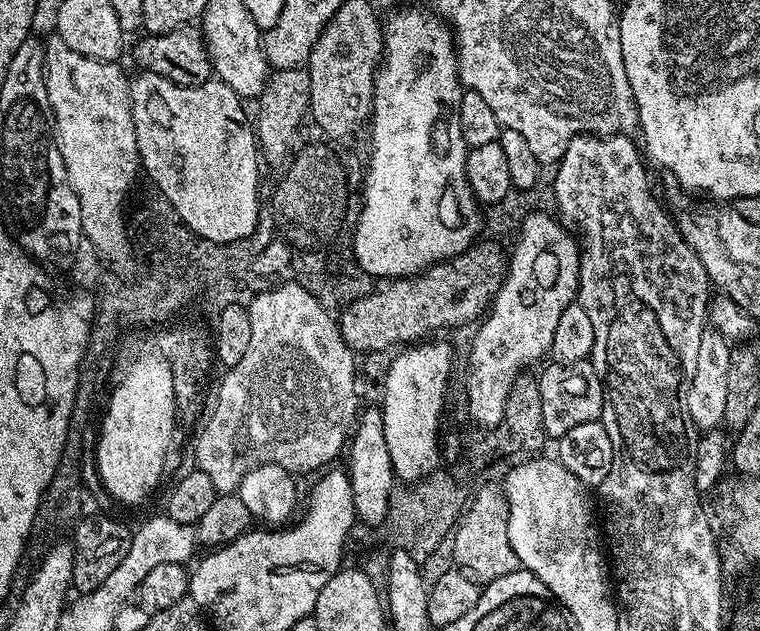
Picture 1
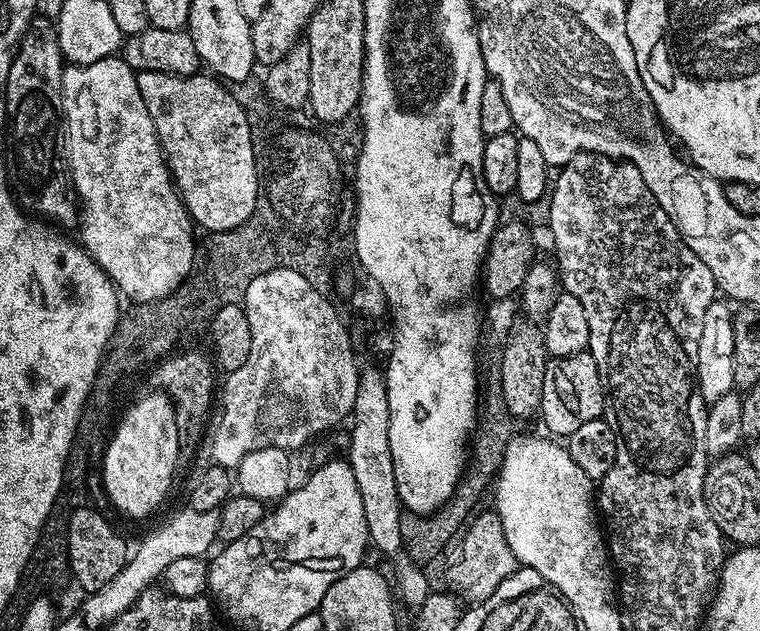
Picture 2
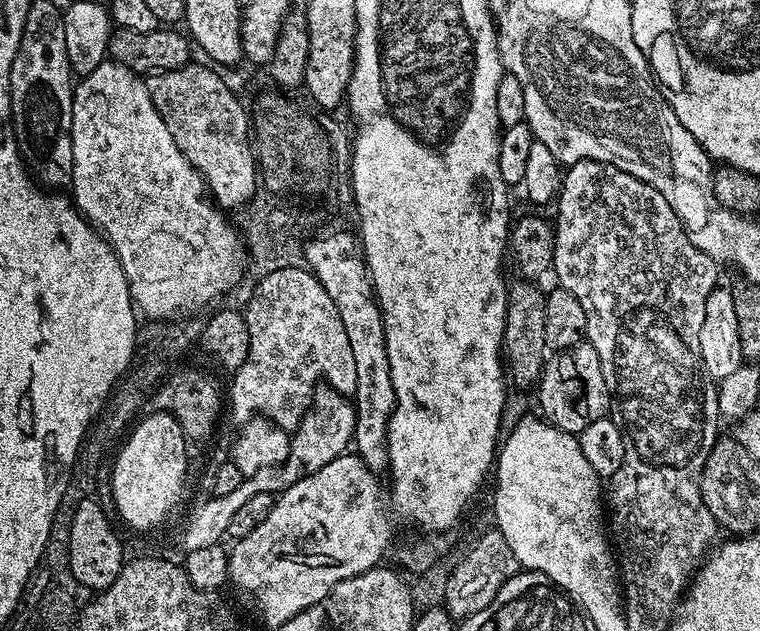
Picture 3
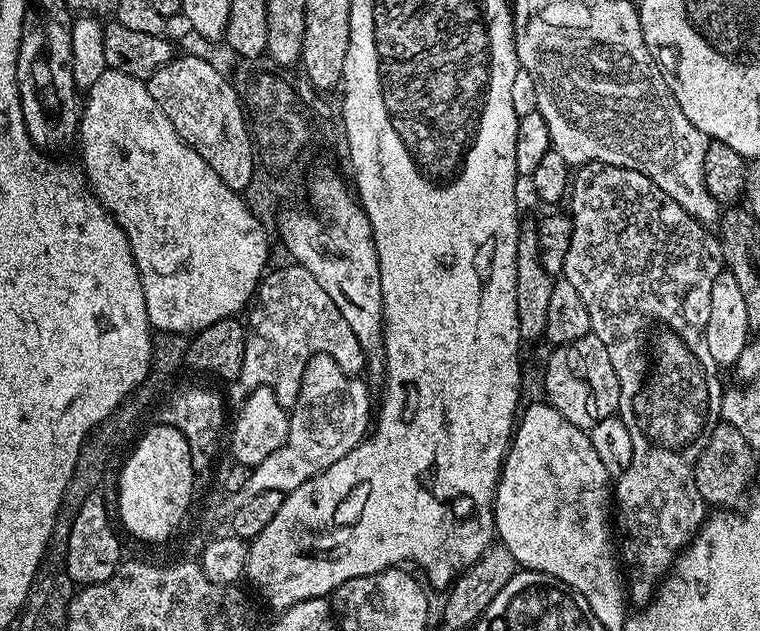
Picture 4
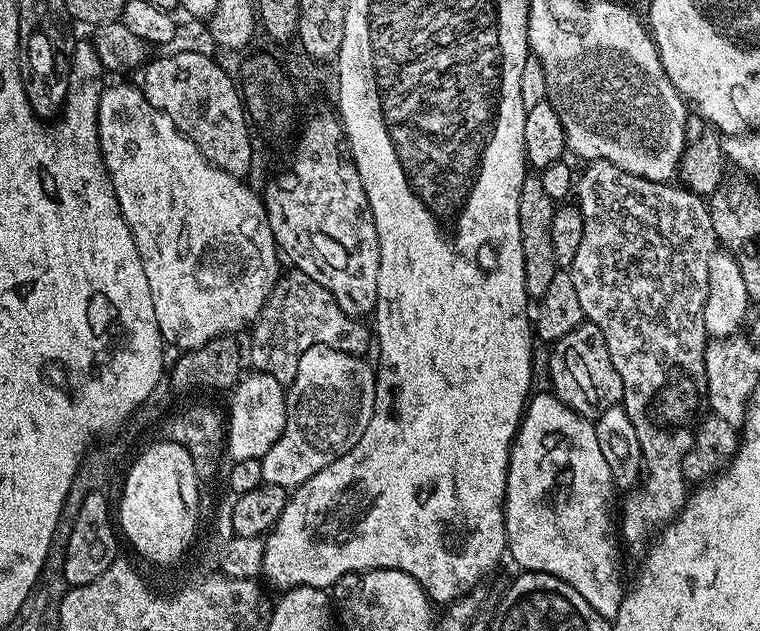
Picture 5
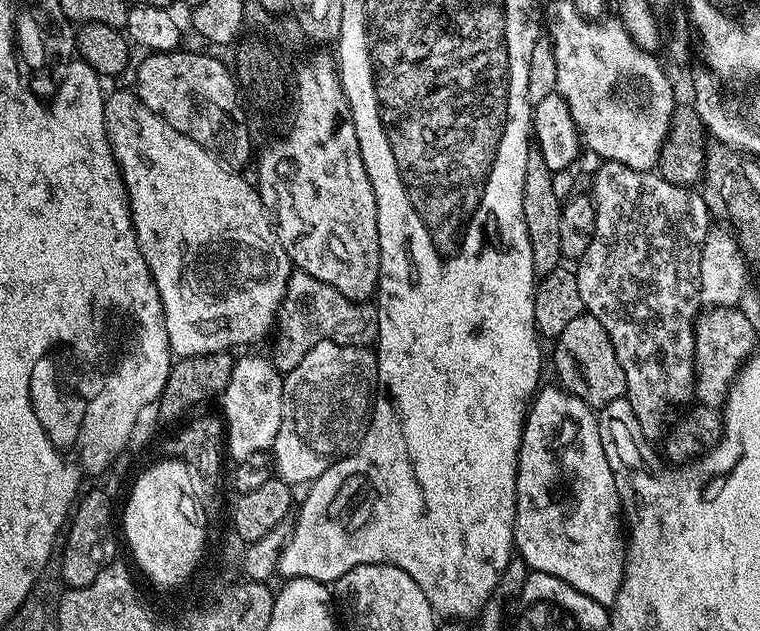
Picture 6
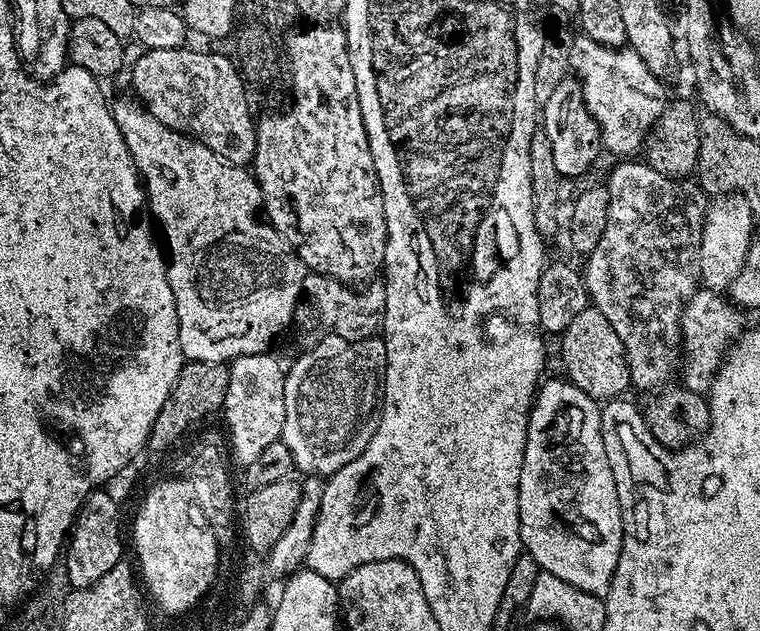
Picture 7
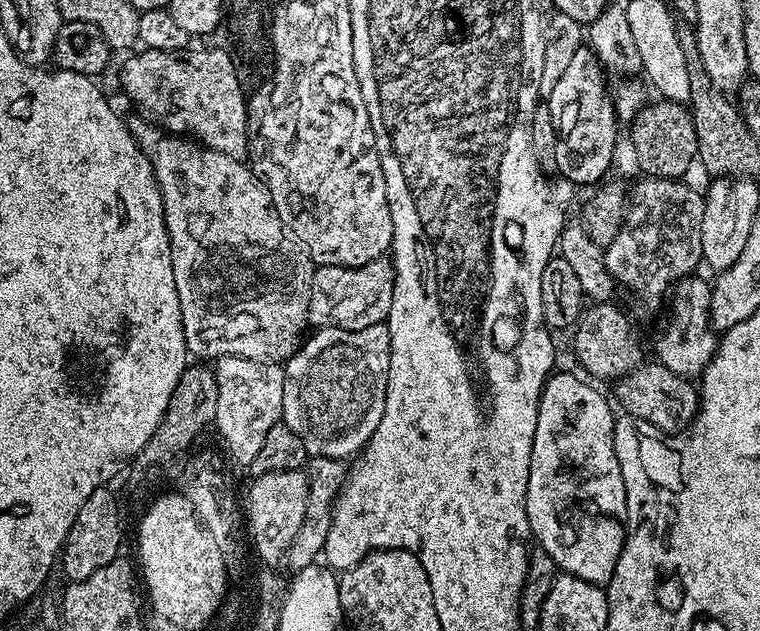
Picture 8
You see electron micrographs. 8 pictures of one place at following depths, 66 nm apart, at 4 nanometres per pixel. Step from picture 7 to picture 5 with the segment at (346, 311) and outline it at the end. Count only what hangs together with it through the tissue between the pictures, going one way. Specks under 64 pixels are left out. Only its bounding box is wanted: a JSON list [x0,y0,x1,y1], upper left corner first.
[246,270,370,385]

